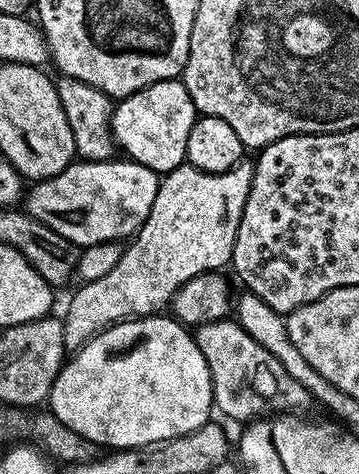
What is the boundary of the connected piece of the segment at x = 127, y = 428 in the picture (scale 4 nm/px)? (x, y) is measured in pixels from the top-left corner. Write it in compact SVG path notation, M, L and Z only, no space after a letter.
M156 314L153 316L141 316L129 320L121 320L117 324L112 324L104 332L98 332L88 344L84 344L78 352L74 353L59 369L57 378L51 387L49 397L49 411L51 415L65 425L69 430L77 430L81 438L93 442L96 446L105 447L107 450L118 450L120 448L144 448L150 444L156 444L169 438L177 438L197 430L201 425L208 423L212 419L213 401L211 399L211 375L209 366L205 362L205 354L201 354L198 349L194 335L178 320L167 314Z

